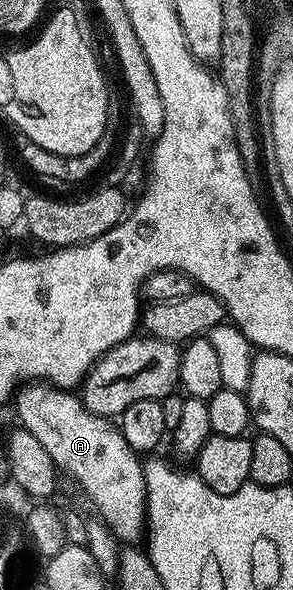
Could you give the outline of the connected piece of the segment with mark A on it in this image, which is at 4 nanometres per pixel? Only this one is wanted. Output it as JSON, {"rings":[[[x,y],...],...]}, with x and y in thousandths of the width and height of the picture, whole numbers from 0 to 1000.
{"rings":[[[154,646],[92,647],[58,664],[58,683],[72,729],[102,731],[164,761],[164,775],[266,817],[334,864],[331,878],[362,886],[399,915],[468,922],[502,898],[498,802],[474,766],[423,747],[413,722],[365,705],[314,700],[249,661],[177,656]]]}

